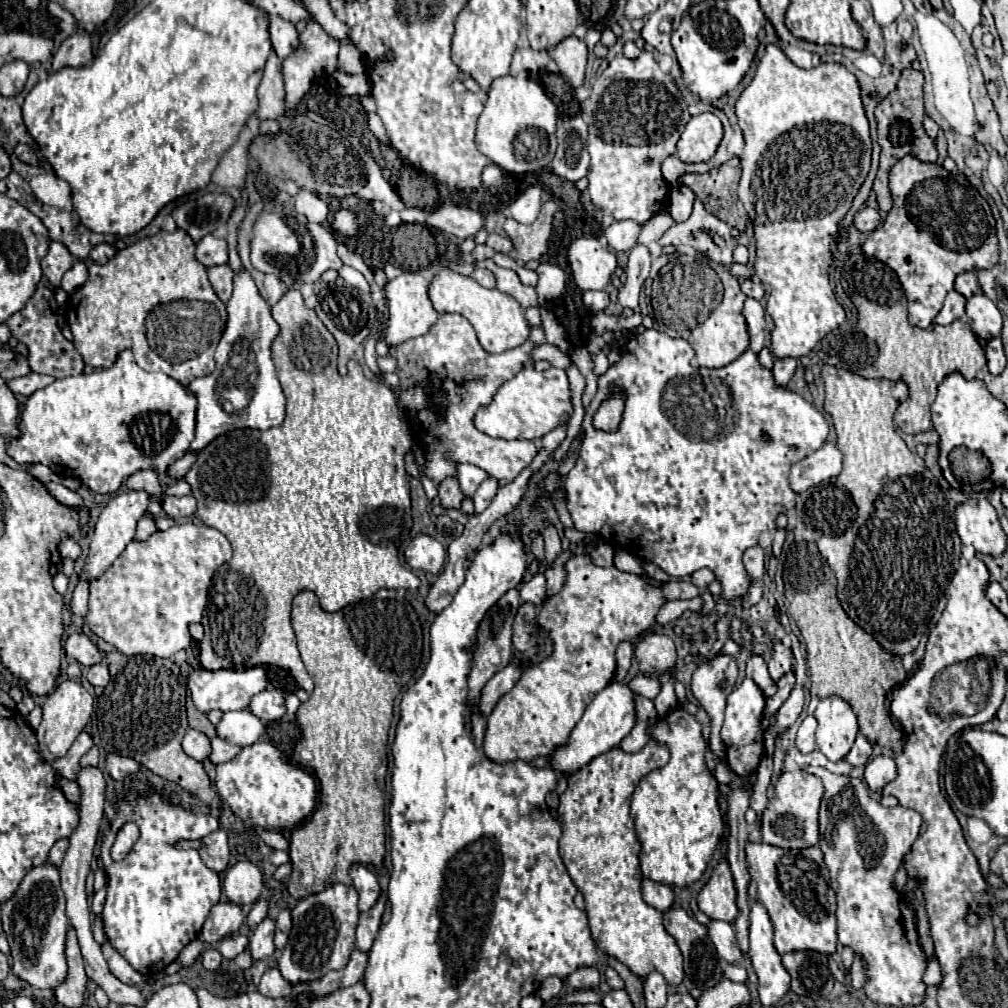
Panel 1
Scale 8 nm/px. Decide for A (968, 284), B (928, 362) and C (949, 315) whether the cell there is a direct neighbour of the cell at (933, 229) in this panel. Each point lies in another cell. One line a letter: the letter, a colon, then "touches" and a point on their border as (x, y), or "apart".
A: touches (961, 273)
B: touches (900, 285)
C: touches (942, 305)

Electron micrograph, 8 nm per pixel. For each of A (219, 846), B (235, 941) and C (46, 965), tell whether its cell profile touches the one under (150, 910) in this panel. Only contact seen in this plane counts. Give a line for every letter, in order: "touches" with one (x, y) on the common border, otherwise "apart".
A: touches (204, 862)
B: apart
C: apart

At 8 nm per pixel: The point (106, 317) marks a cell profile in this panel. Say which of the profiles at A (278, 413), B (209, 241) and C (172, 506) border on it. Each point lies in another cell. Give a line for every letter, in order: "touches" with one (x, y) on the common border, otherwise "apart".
A: touches (213, 358)
B: touches (196, 257)
C: apart

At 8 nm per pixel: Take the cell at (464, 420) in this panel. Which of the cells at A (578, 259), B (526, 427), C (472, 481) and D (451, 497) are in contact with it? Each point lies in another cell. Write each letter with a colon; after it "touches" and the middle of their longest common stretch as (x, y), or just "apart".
A: apart
B: touches (488, 405)
C: touches (470, 463)
D: touches (445, 478)

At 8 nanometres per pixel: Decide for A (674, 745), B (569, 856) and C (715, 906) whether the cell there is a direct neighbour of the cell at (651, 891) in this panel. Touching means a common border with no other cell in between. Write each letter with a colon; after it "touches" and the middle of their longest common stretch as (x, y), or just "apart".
A: touches (658, 881)
B: touches (645, 901)
C: apart

